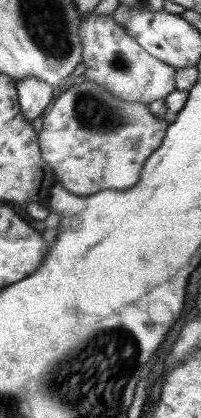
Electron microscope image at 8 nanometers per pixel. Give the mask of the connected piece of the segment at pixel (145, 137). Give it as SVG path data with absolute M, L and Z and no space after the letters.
M88 80L81 84L67 85L54 100L42 122L42 130L38 134L41 157L54 168L54 174L60 172L60 184L68 192L80 197L87 197L106 188L126 190L134 186L140 178L146 158L162 144L170 123L154 115L148 105L121 100L106 90L106 87Z

